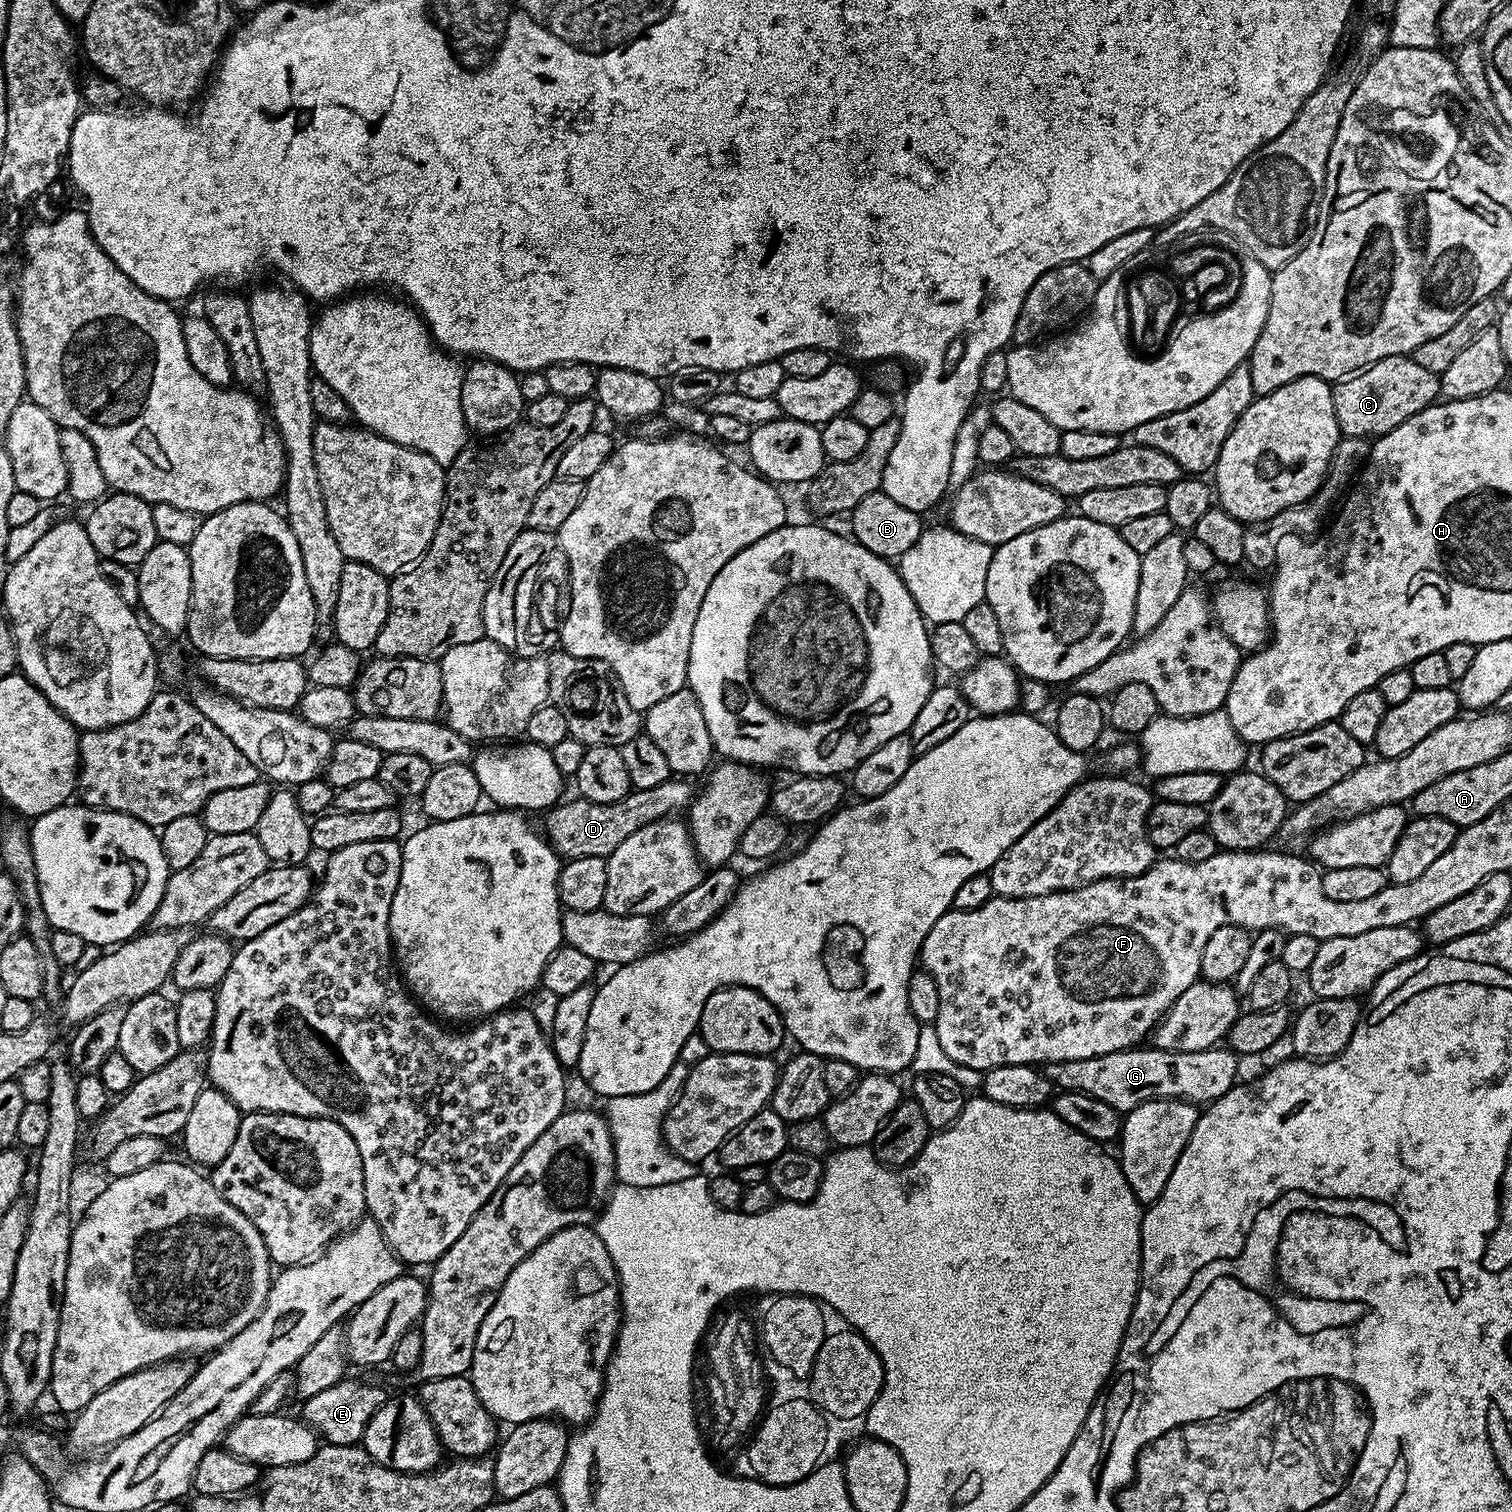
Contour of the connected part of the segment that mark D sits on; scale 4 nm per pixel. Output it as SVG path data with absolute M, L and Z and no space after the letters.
M673 778L662 782L662 786L637 788L626 798L609 804L583 798L565 799L547 809L543 835L562 858L607 858L611 852L618 850L618 846L622 846L622 842L626 842L626 838L630 838L630 834L634 834L634 830L642 830L642 826L650 826L650 822L667 820L683 813L694 799L694 788L692 792L688 784L691 783L687 779Z

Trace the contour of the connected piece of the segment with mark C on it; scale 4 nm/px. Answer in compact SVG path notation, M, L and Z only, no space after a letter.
M1411 355L1382 358L1382 362L1372 364L1362 372L1335 381L1332 388L1334 414L1345 437L1385 436L1394 430L1394 426L1406 422L1406 418L1437 403L1439 396L1439 375L1418 366Z

